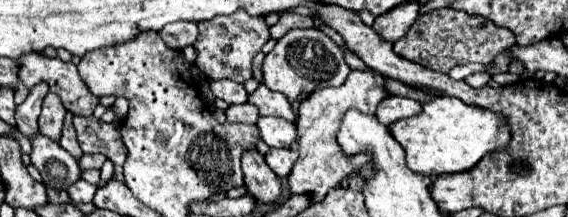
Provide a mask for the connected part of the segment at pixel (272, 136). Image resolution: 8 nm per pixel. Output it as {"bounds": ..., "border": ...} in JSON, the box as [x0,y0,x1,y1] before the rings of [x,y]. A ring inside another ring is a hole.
{"bounds":[256,118,296,148],"border":[[[260,118],[256,126],[268,148],[290,148],[296,140],[296,126],[284,118]]]}

